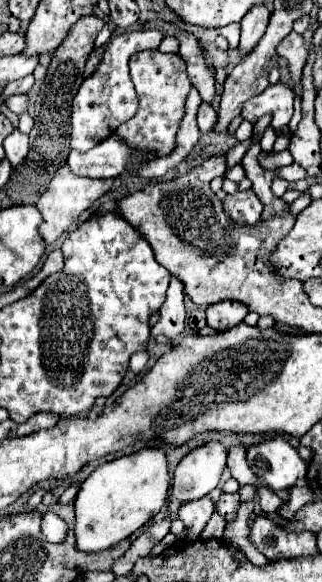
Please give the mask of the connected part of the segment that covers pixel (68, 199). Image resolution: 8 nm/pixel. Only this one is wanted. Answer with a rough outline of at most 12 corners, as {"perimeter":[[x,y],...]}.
{"perimeter":[[61,166],[37,208],[55,244],[113,180],[77,178]]}

